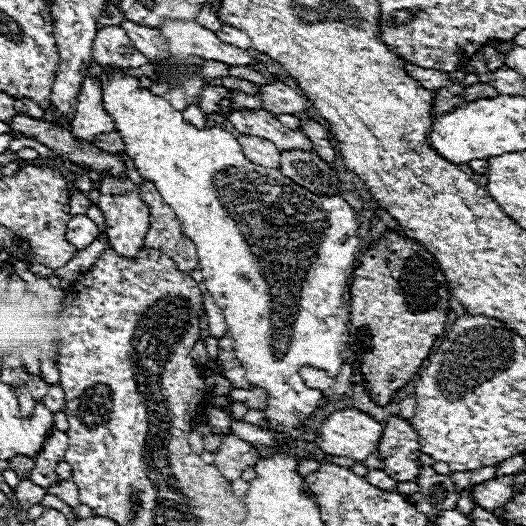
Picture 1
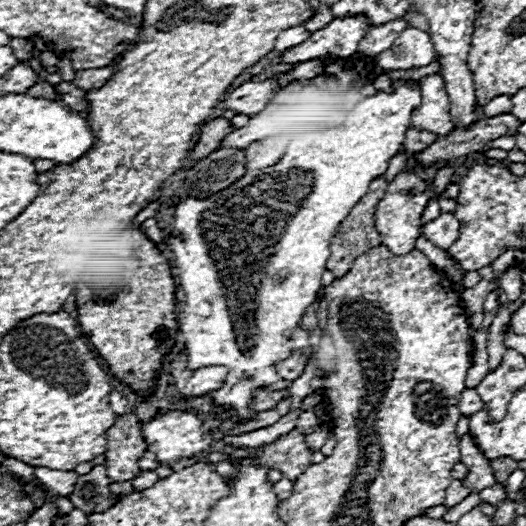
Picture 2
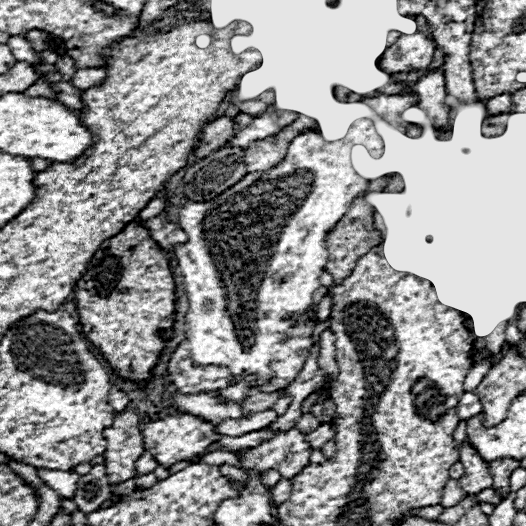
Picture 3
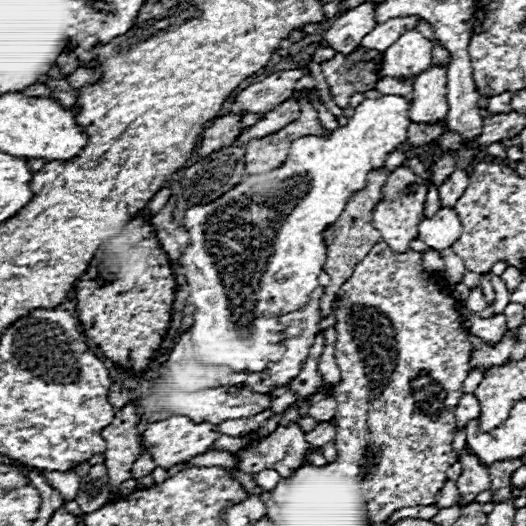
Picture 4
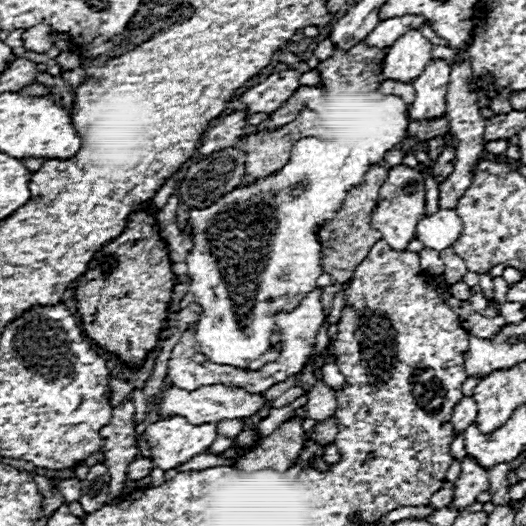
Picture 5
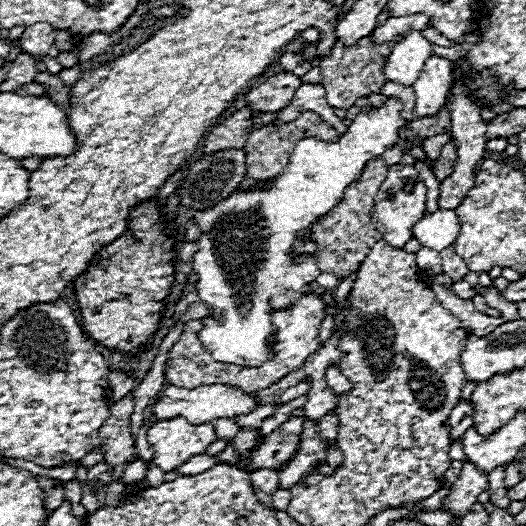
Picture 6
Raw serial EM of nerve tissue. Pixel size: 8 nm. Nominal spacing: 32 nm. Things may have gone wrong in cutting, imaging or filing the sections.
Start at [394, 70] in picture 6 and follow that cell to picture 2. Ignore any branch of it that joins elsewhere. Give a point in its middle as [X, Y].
[414, 50]

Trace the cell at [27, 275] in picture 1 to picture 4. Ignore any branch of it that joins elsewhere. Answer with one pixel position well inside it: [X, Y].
[474, 303]

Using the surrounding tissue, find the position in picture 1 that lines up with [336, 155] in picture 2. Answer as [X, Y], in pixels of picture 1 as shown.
[189, 155]

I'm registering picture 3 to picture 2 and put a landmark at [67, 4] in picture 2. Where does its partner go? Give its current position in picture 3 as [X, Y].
[67, 4]

